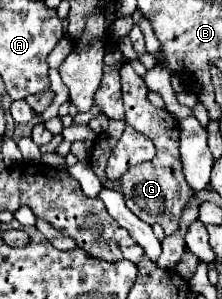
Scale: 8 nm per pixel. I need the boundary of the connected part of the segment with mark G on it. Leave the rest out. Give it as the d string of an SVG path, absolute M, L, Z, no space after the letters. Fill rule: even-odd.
M128 62L120 68L120 78L122 78L122 100L124 100L126 118L124 118L124 122L122 120L120 122L118 120L110 120L110 126L104 132L98 134L98 138L94 142L94 148L90 152L90 166L96 172L96 176L102 180L104 188L112 188L112 190L120 190L122 192L126 206L142 222L148 222L148 224L156 224L158 222L164 228L166 236L170 236L170 234L174 234L178 230L180 214L182 214L184 206L188 204L188 200L194 196L192 188L184 180L184 172L182 172L182 164L180 164L178 122L166 110L160 110L160 108L152 106L146 100L148 88L146 88L144 80L134 72L134 68ZM126 124L130 124L134 130L146 134L154 142L156 156L150 162L142 162L142 164L130 168L120 180L108 180L108 176L102 174L102 164L108 162L108 150L106 148L114 148L116 146L116 142L120 140L120 134L122 134Z

